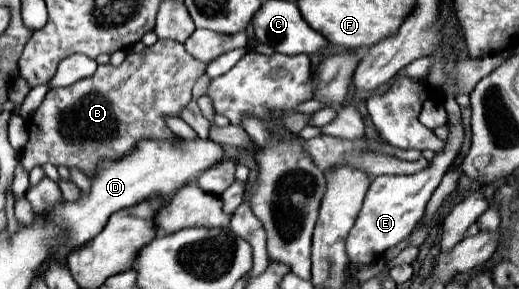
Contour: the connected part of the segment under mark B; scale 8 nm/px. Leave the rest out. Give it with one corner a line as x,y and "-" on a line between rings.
158,40
154,46
148,46
144,52
128,52
122,66
98,66
96,74
84,80
78,80
66,88
52,88
40,108
28,120
28,134
30,140
22,150
20,166
22,170
30,172
34,166
66,166
78,168
86,176
96,172
96,166
102,158
106,160
120,160
134,146
142,140
172,140
176,142
178,136
166,126
166,116
180,116
180,112
192,100
192,86
194,82
206,72
206,62
192,58
184,44
172,40

